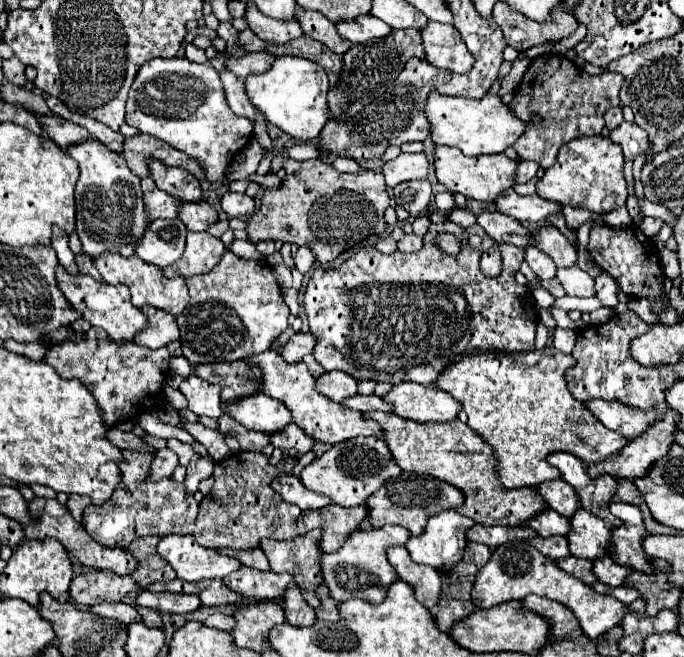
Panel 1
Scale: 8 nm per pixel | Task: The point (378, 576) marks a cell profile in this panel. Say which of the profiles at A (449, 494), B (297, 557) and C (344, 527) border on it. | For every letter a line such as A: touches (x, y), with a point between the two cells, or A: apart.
A: touches (400, 525)
B: touches (321, 568)
C: touches (343, 543)

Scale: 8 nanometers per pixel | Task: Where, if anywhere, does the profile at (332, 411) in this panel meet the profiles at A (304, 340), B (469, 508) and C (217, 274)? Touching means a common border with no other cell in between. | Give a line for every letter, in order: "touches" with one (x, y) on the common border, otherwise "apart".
A: touches (287, 361)
B: touches (377, 422)
C: touches (257, 353)

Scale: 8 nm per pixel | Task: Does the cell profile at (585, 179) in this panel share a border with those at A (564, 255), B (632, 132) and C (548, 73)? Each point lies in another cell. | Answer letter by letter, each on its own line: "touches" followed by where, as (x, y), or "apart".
A: apart
B: touches (619, 146)
C: touches (568, 142)

